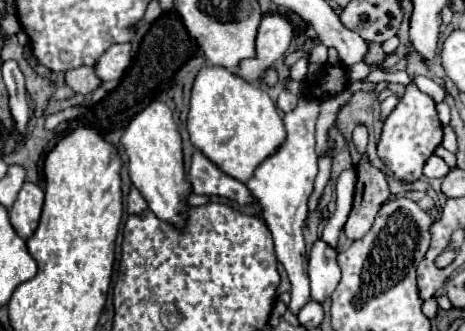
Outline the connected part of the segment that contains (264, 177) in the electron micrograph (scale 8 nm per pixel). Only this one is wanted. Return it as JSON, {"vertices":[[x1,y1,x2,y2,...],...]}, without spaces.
{"vertices":[[302,96,296,108,284,116,286,126,286,142,266,158,248,180,250,194,262,206,262,216,272,232,278,262,286,268,288,278,292,282,292,300,290,310,298,314,298,310,310,300,310,284,308,284,308,258,304,246,304,222,308,216,308,196,312,194,312,186,318,174,318,158,314,152,314,124,320,112,320,101]]}

